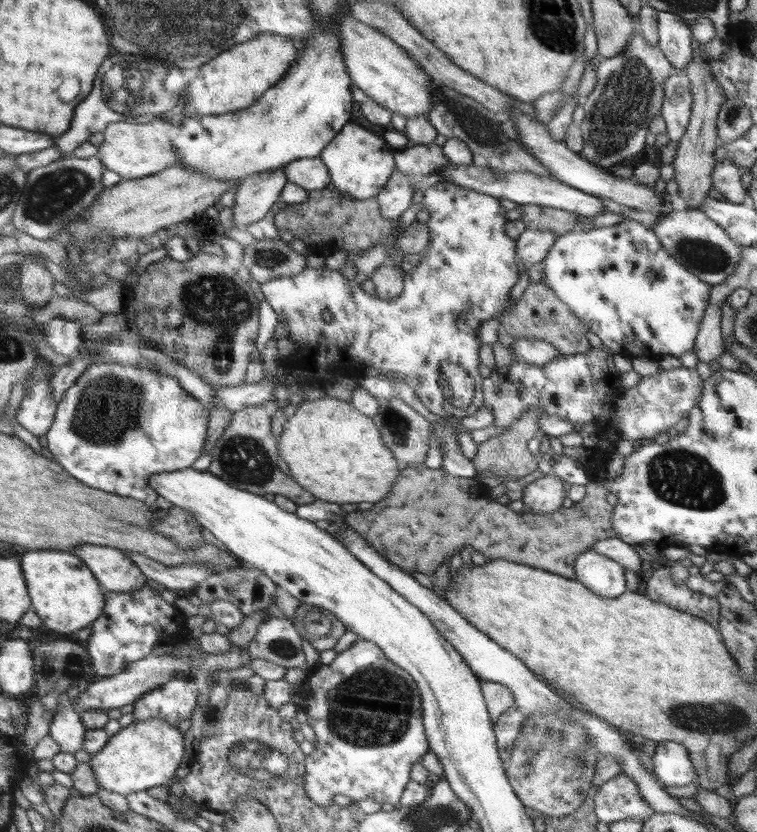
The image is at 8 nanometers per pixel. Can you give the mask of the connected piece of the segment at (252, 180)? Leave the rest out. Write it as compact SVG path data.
M284 167L242 179L236 189L232 208L234 226L247 226L273 212L286 184L288 179L284 175Z

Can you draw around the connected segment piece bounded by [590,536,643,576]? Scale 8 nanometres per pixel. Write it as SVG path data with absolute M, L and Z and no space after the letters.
M614 536L598 540L590 549L602 556L615 560L618 564L634 572L636 576L643 574L643 571L640 569L642 568L640 555L634 551L633 545L624 542L620 537Z

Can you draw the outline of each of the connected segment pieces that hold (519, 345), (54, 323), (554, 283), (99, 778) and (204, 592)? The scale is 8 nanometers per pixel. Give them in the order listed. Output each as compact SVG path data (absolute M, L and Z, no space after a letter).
M515 338L511 352L516 361L529 365L542 366L564 353L546 341L538 339Z
M61 316L50 319L44 328L48 346L58 354L72 357L83 342L80 325L77 322L64 321Z
M626 219L608 228L572 230L554 241L541 262L544 276L538 280L556 292L556 296L602 340L603 348L609 353L620 354L631 360L644 356L659 361L665 354L679 357L693 350L713 286L678 264L662 248L654 231L644 224Z
M149 718L122 727L112 735L106 746L92 755L89 764L99 788L124 796L131 792L147 791L162 785L171 786L175 772L185 755L183 736L185 726L172 726L164 718Z
M246 565L210 575L202 584L196 587L196 595L201 600L202 608L209 602L228 601L238 607L245 617L250 613L266 608L268 605L275 604L275 590L276 584L272 582L269 576L266 576L257 568Z

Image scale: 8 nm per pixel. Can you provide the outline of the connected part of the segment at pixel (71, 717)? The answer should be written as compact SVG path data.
M60 699L61 709L50 720L49 735L63 752L76 753L82 748L87 729L68 699Z

